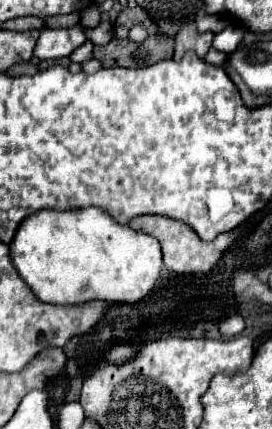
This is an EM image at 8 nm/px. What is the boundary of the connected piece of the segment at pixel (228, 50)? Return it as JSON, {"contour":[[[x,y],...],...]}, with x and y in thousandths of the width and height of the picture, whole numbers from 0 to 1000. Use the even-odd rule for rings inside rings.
{"contour":[[[831,61],[809,79],[787,84],[787,103],[779,107],[794,117],[824,121],[824,126],[853,126],[875,112],[890,84],[897,84],[890,65],[875,65],[875,61]]]}

